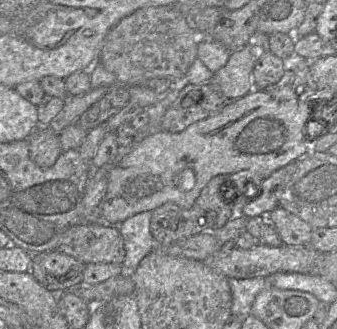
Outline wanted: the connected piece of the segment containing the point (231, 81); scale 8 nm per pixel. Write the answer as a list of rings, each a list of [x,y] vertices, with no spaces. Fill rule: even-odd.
[[[257,34],[250,44],[232,51],[227,63],[213,73],[210,84],[227,101],[238,99],[254,88],[252,71],[262,51],[267,49],[267,36]]]

